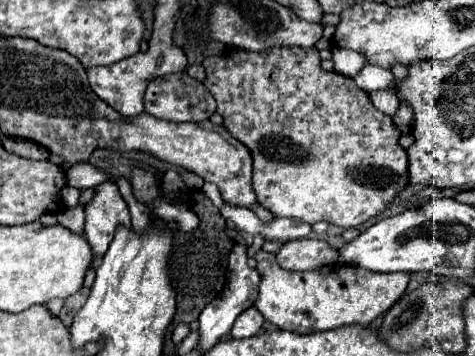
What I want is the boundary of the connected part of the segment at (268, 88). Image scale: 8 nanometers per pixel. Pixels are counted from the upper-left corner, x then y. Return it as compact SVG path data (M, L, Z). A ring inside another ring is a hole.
M272 47L260 53L254 51L230 51L224 55L212 55L208 57L204 63L206 69L206 81L204 85L208 87L208 91L214 95L218 109L216 113L220 113L224 117L224 127L228 127L228 133L238 139L240 143L244 143L254 159L254 173L252 173L252 187L256 193L258 203L270 211L274 217L290 217L290 219L298 219L304 223L318 223L318 221L326 221L338 227L358 227L358 223L362 225L364 221L368 221L370 217L374 217L376 213L380 213L398 191L402 191L408 183L408 157L406 151L400 147L398 139L400 133L392 123L390 115L380 113L366 91L358 89L356 83L350 77L344 77L340 73L328 73L320 69L320 57L318 51L312 49L304 49L304 47Z

